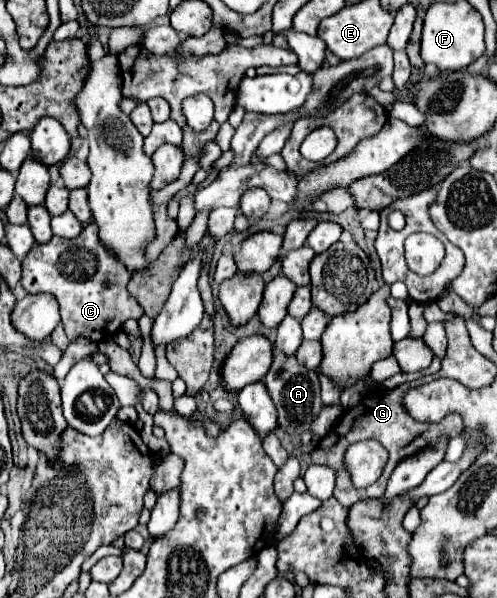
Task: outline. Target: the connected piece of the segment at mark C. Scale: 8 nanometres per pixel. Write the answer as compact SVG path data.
M89 222L77 238L53 236L45 244L35 244L23 258L21 284L29 294L47 292L57 298L69 340L85 334L93 342L101 342L115 336L125 320L143 316L141 306L127 292L129 278L127 268L99 244L95 222Z

